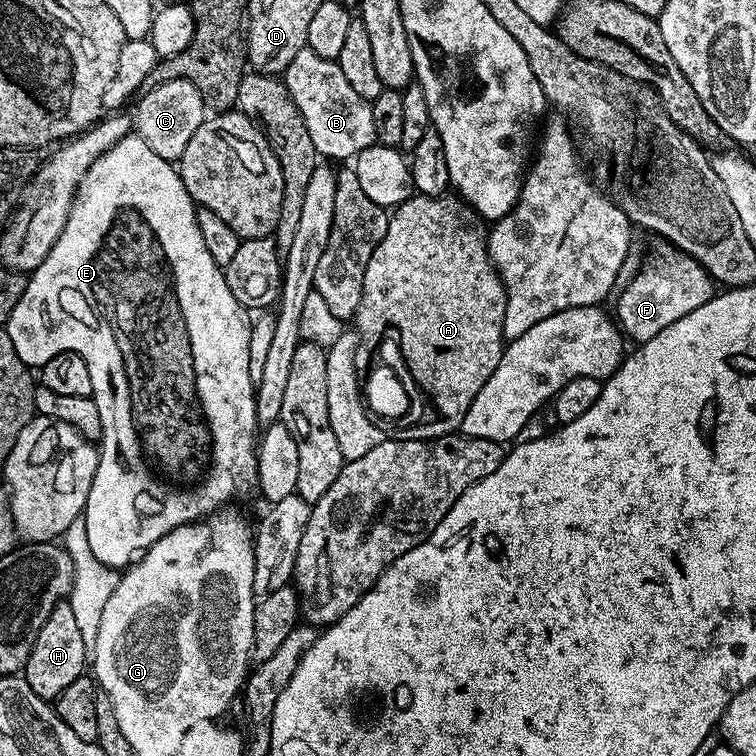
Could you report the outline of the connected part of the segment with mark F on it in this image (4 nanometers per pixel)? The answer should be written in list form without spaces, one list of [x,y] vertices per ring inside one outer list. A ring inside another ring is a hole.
[[[656,242],[652,253],[642,260],[642,267],[631,277],[624,289],[619,289],[615,319],[629,341],[645,344],[650,338],[662,334],[666,326],[674,326],[678,318],[686,318],[690,310],[698,310],[714,295],[714,281],[692,256],[674,250],[667,242]]]

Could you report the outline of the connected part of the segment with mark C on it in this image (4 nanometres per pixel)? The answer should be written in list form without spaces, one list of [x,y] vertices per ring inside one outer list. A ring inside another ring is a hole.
[[[176,79],[154,86],[154,90],[143,93],[139,100],[140,105],[134,111],[135,131],[144,139],[146,146],[158,154],[158,158],[179,161],[182,150],[186,150],[190,138],[194,138],[194,130],[205,122],[206,109],[202,95],[190,81]]]

